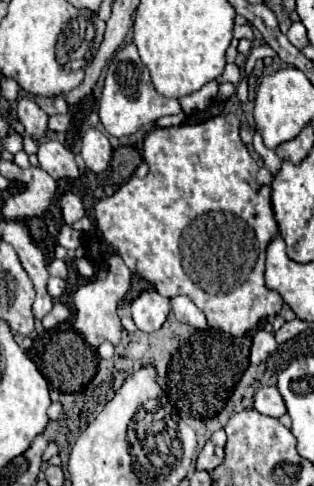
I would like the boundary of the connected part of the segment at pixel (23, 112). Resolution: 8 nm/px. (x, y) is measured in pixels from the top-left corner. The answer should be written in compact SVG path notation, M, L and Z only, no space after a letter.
M20 98L18 100L16 116L18 116L20 124L24 126L24 132L26 132L28 138L40 140L40 138L46 136L46 132L48 132L48 114L44 110L40 110L32 98Z

